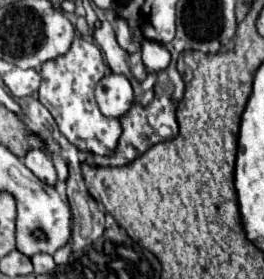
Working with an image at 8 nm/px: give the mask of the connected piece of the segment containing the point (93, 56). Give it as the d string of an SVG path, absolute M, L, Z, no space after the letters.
M74 39L70 51L42 65L42 85L40 85L40 103L52 113L58 123L60 133L74 143L80 151L110 155L116 149L120 137L120 121L104 117L94 99L94 83L106 75L106 65L100 49L86 41Z

